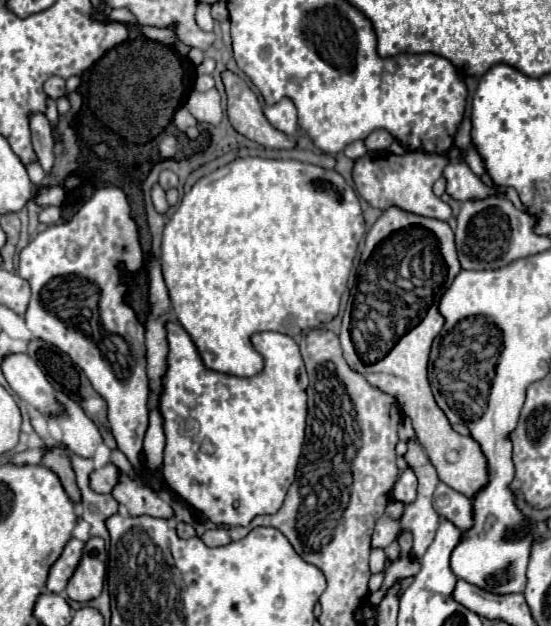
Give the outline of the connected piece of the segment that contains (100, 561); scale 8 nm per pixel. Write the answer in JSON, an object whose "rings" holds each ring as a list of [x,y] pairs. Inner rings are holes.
{"rings":[[[91,537],[89,541],[85,541],[81,561],[65,589],[73,601],[89,601],[101,595],[105,581],[105,561],[107,553],[103,539]]]}

